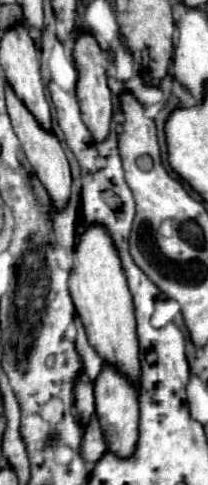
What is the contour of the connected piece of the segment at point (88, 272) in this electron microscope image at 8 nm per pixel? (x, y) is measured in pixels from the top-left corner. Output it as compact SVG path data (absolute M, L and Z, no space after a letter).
M84 224L82 228L78 244L72 250L72 278L68 280L72 302L86 328L88 342L96 348L100 358L118 366L136 384L140 380L136 320L118 250L106 226Z

